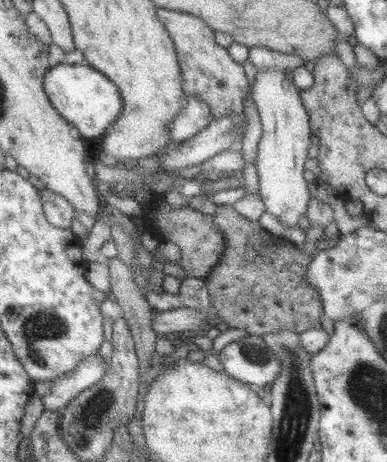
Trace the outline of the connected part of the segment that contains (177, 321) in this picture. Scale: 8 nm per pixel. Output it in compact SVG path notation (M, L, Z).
M211 305L209 312L201 312L189 307L182 307L166 312L153 314L153 332L157 335L178 334L187 331L196 331L201 327L203 321L213 322L217 317L217 310Z

